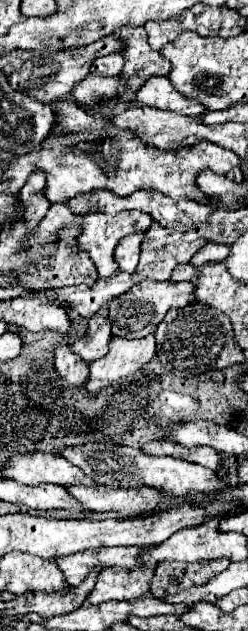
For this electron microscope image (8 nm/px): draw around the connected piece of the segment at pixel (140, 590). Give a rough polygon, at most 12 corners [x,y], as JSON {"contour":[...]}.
{"contour":[[106,568],[86,600],[140,600],[152,568]]}

